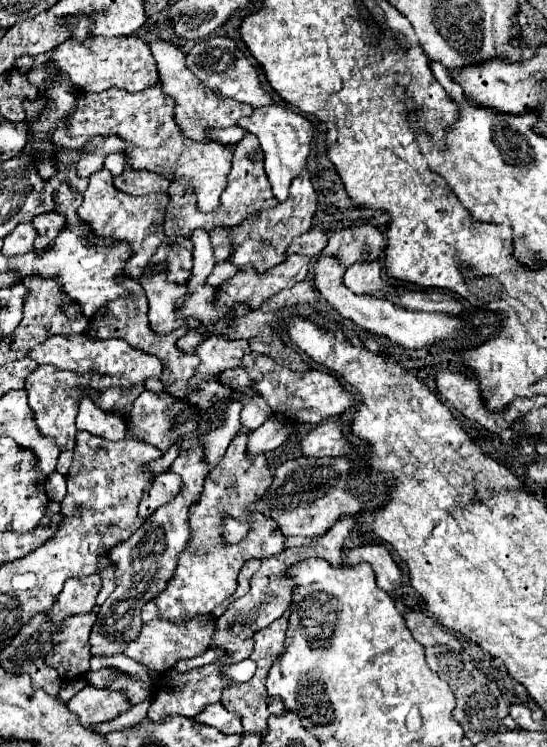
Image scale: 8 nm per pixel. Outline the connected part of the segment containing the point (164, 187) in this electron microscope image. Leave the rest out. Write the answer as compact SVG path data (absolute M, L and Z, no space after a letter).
M124 167L124 171L114 177L114 187L128 195L148 195L152 191L168 191L170 181L150 171L132 171Z

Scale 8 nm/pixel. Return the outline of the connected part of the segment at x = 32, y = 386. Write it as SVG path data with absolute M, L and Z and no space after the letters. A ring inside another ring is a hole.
M52 365L38 366L26 380L28 405L34 411L38 431L42 435L54 439L60 449L74 449L74 437L78 433L76 415L78 415L80 401L88 395L88 389L104 391L108 387L130 387L130 383L122 383L122 379L114 379L114 377L108 377L108 375L92 375L92 373L79 375L68 370L58 370Z

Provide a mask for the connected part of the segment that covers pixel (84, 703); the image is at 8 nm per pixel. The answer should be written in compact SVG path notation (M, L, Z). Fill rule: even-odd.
M84 687L78 691L70 701L68 709L80 717L82 725L98 725L104 721L116 719L120 713L126 713L132 705L126 701L126 697L120 691L110 689L96 689L96 687Z

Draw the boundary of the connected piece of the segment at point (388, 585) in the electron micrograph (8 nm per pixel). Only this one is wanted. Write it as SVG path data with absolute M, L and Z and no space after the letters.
M366 545L366 547L344 549L344 555L348 557L348 565L358 565L362 561L368 563L376 575L376 585L380 589L392 593L402 585L400 569L384 545Z

